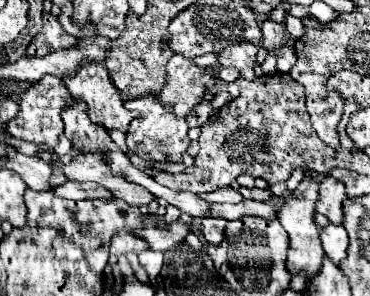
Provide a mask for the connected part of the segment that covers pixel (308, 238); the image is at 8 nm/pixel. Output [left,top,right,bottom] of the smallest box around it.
[278,176,322,274]

